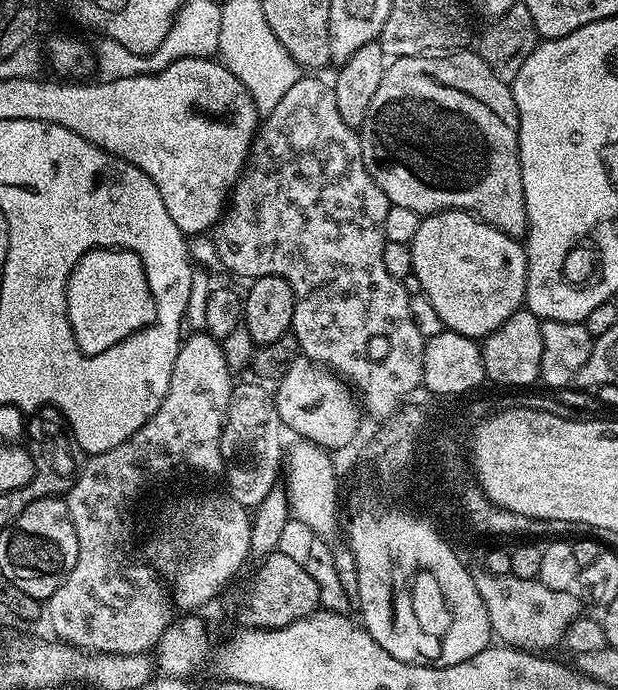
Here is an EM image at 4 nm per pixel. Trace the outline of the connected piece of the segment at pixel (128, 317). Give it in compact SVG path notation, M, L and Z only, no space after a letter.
M96 249L84 255L67 282L67 316L73 343L84 356L104 353L133 333L151 327L156 320L156 303L140 256L128 249Z

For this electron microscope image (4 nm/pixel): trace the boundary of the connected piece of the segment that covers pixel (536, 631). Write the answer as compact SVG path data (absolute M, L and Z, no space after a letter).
M487 570L481 573L476 576L478 594L482 594L479 607L482 615L490 618L493 637L501 645L525 650L550 650L546 648L552 648L563 641L568 624L581 611L581 601L571 591L555 592L542 586L538 578L523 580L511 574L494 576Z

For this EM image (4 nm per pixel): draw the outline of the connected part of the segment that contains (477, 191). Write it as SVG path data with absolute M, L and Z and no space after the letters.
M453 50L447 54L429 54L427 56L397 56L391 61L378 86L378 94L374 94L374 102L370 102L370 110L364 123L358 129L362 158L370 178L378 182L382 194L386 194L389 205L406 206L406 210L414 210L420 217L431 216L441 210L467 210L480 219L493 224L508 236L523 237L528 231L528 215L526 214L526 198L522 190L522 170L520 169L520 115L512 97L511 87L503 84L486 66L486 62L475 52L469 50Z

